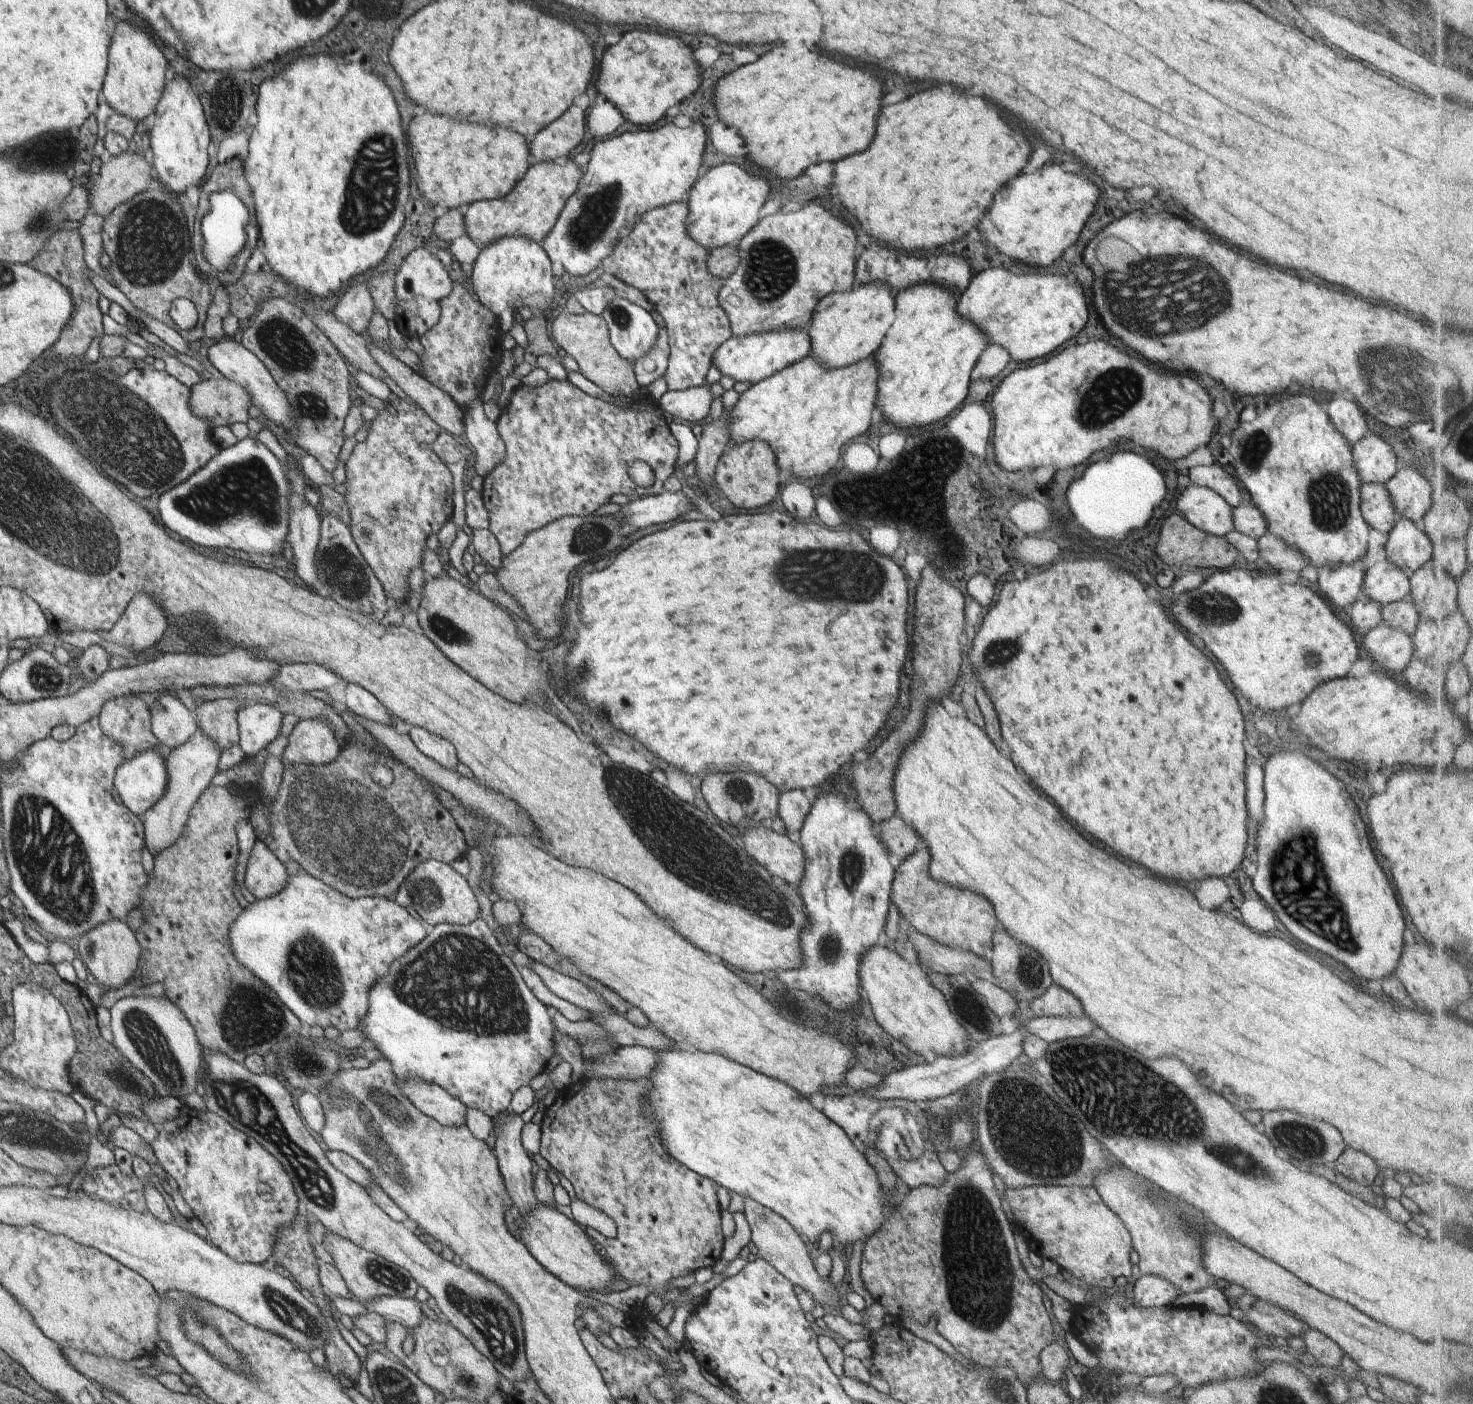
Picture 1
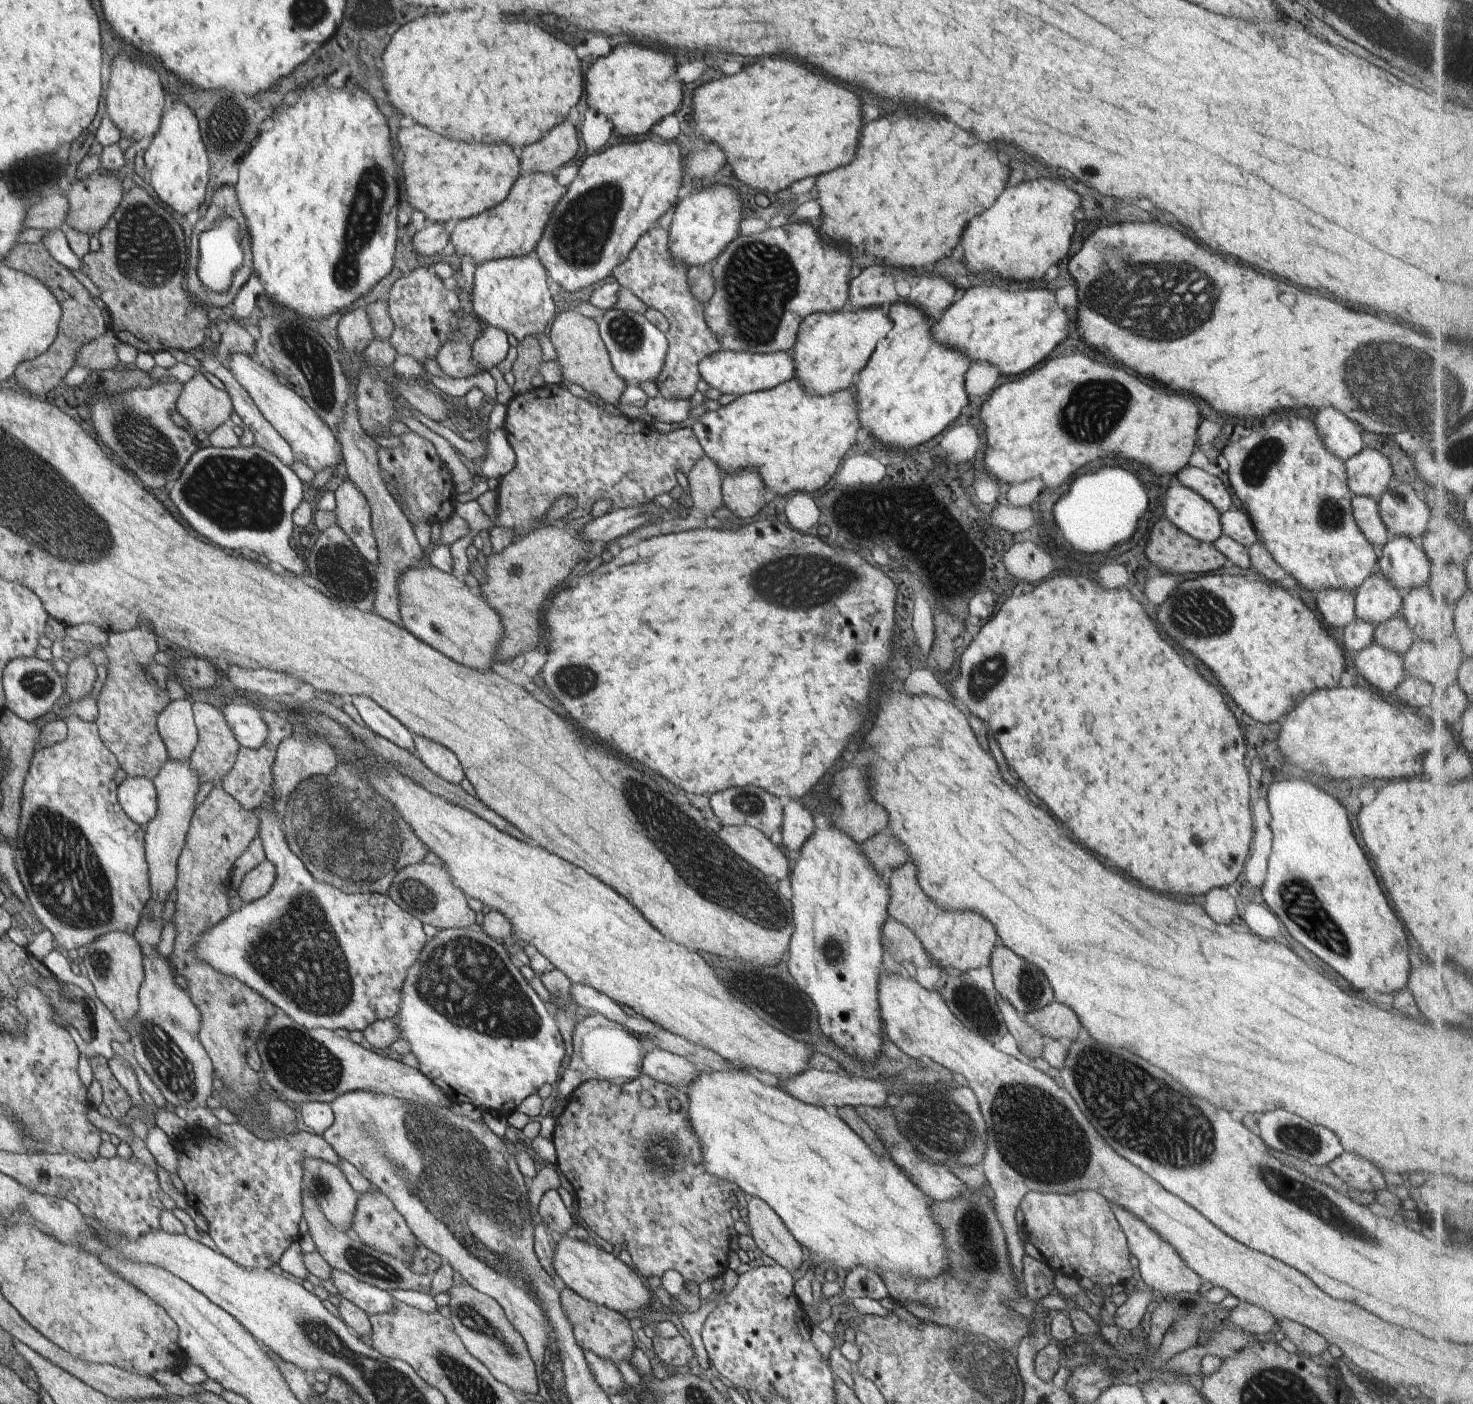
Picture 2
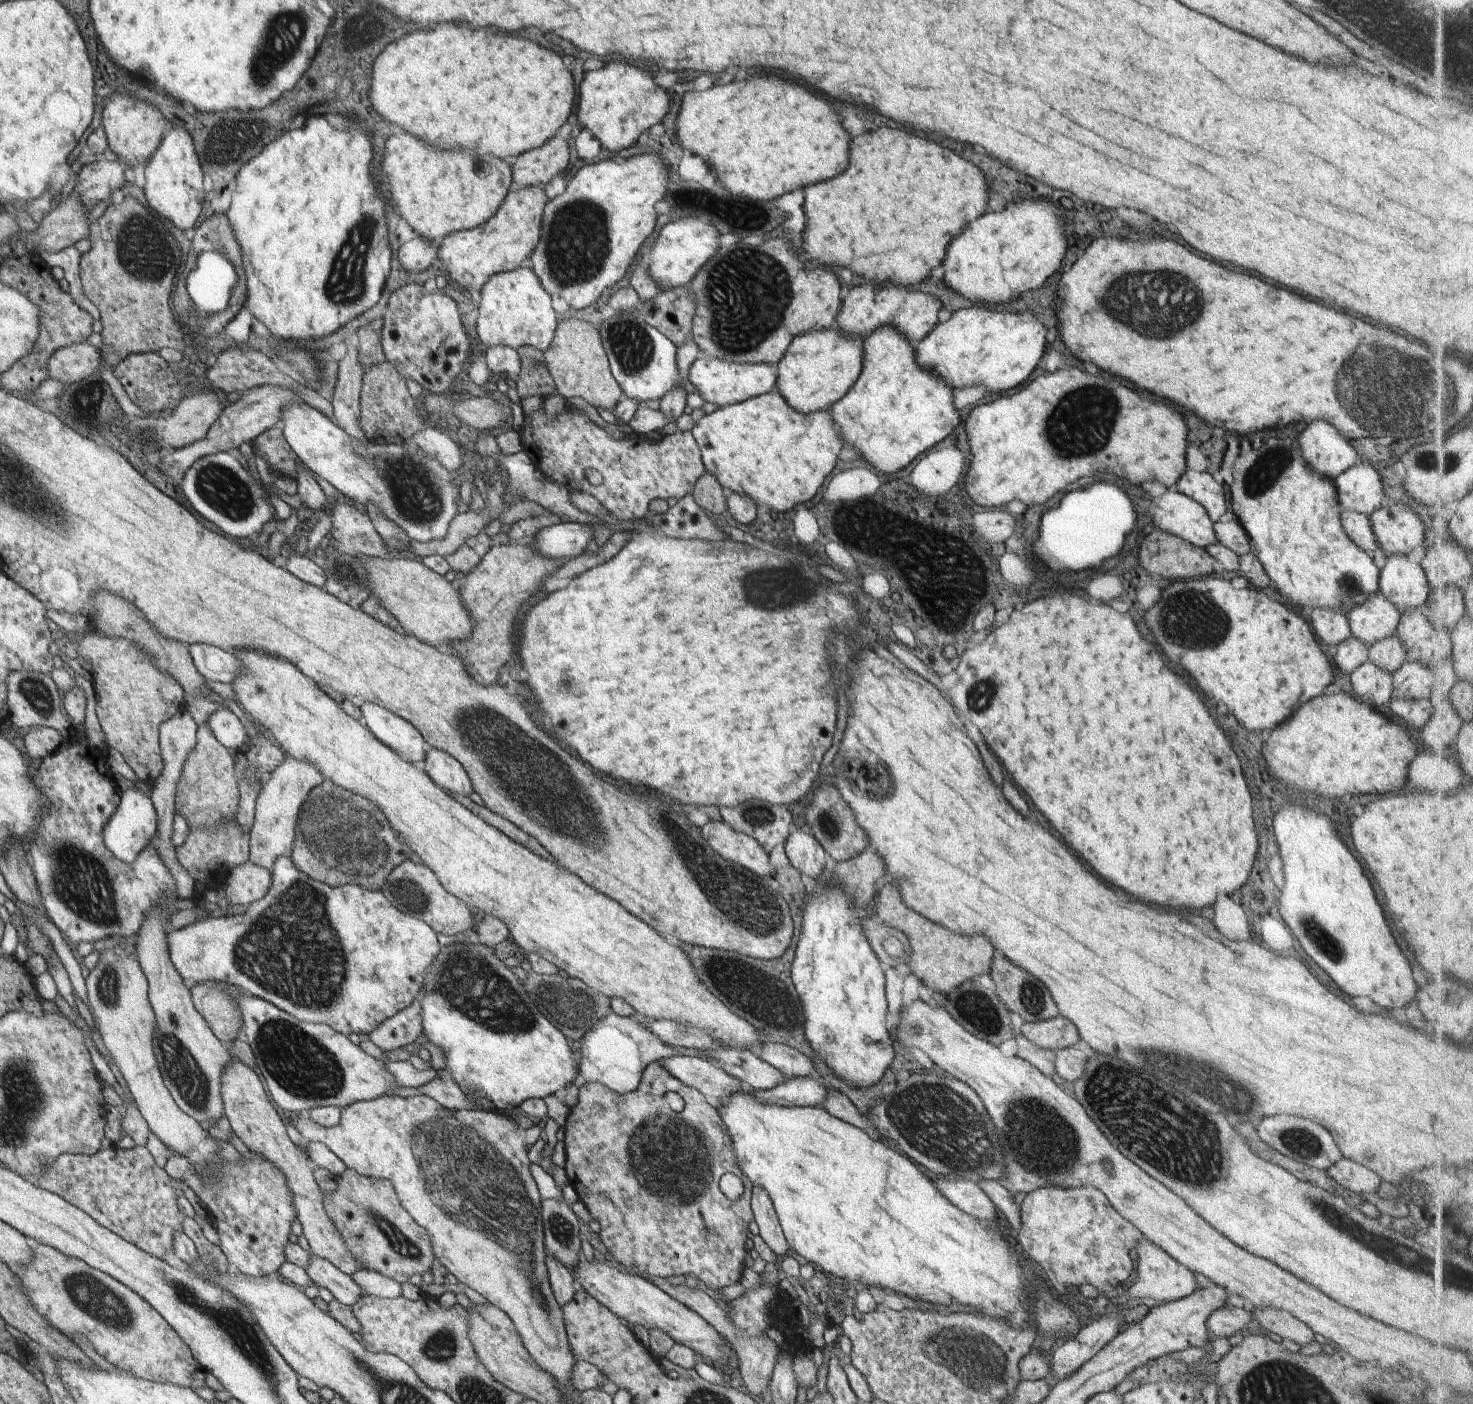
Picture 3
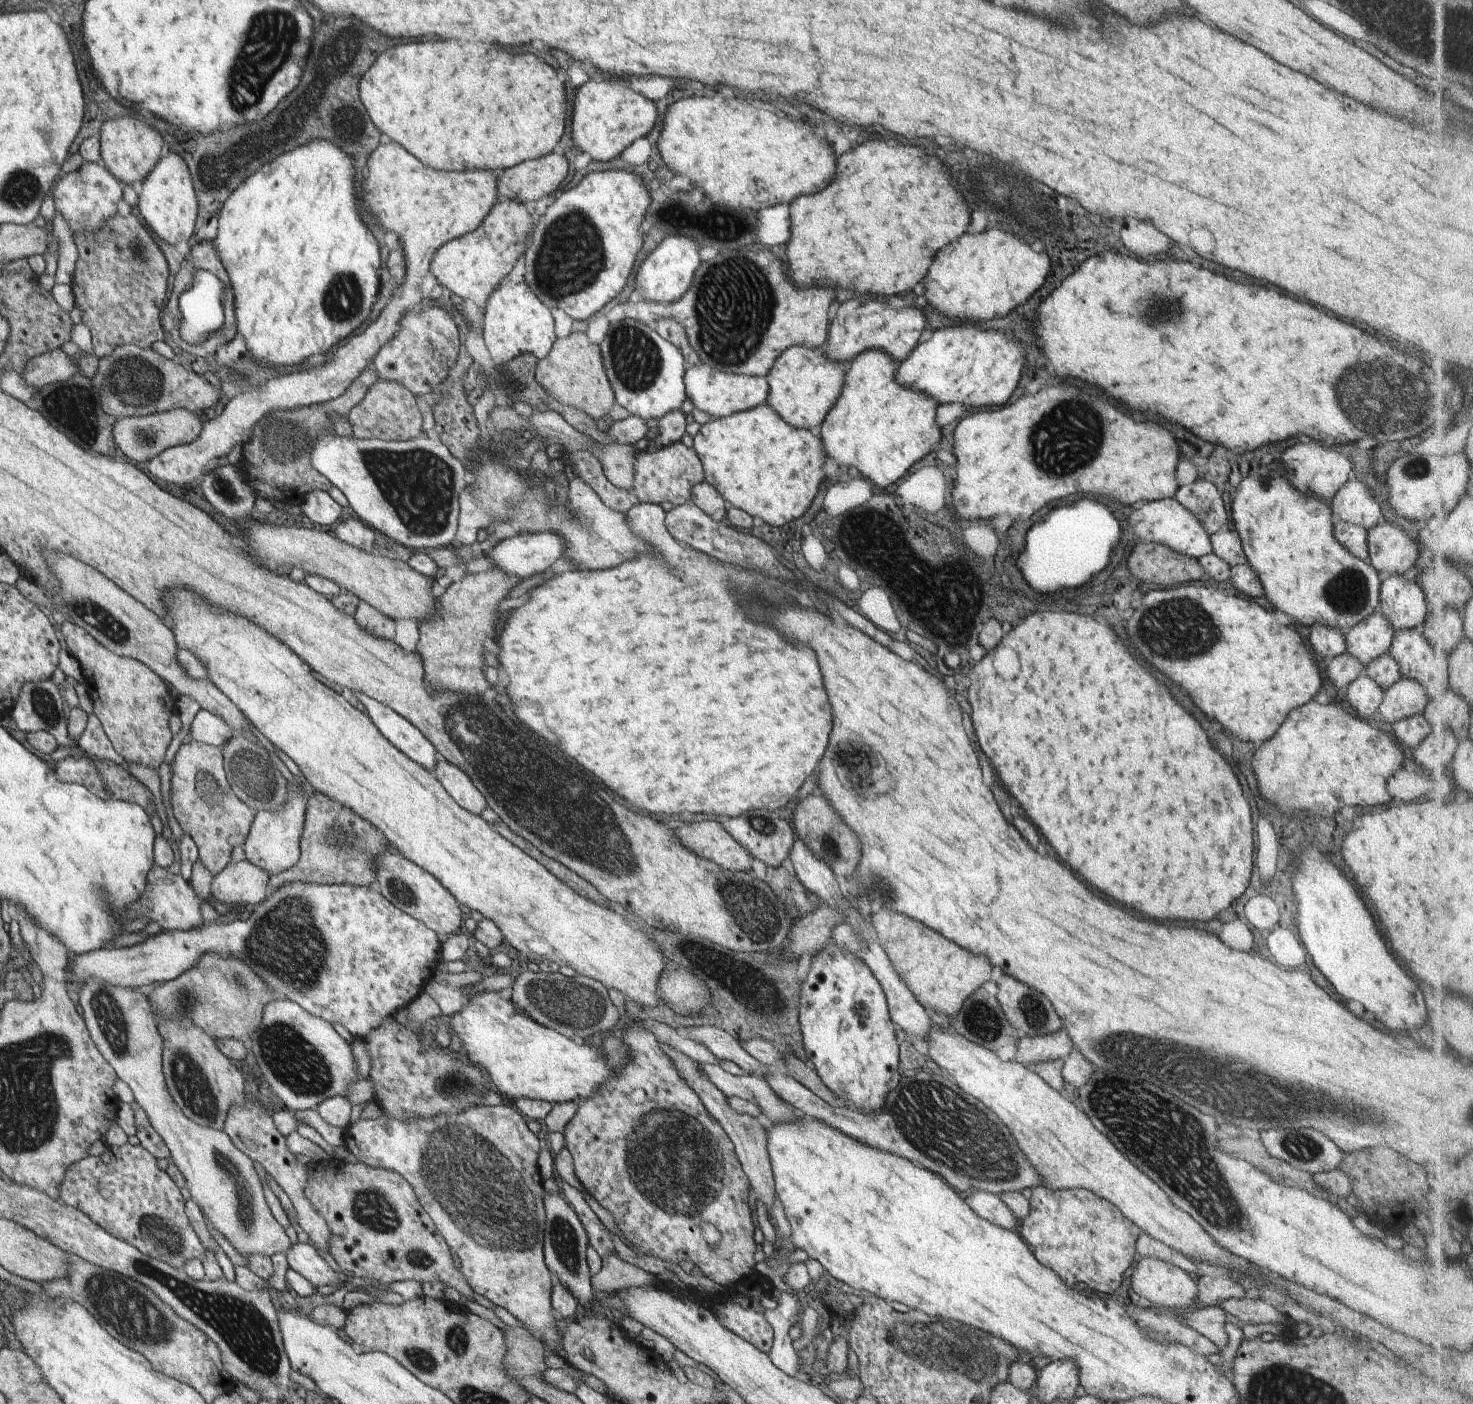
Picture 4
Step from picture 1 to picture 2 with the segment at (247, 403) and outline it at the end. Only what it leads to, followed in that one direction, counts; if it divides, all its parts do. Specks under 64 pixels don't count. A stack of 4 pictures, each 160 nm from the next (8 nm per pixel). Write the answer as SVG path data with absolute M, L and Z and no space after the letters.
M198 370L196 374L183 386L182 394L175 406L175 410L188 422L186 432L194 438L196 446L210 447L208 435L214 430L218 430L220 425L231 424L232 414L236 414L235 402L232 402L232 395L214 379L207 377L203 370Z

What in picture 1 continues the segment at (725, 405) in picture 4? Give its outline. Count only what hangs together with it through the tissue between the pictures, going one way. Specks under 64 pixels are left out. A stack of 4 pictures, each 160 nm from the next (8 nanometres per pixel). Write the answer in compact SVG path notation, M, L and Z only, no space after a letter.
M786 328L783 331L754 333L745 337L732 336L716 349L712 363L722 376L732 376L735 382L749 382L752 386L810 354L811 342L807 329Z

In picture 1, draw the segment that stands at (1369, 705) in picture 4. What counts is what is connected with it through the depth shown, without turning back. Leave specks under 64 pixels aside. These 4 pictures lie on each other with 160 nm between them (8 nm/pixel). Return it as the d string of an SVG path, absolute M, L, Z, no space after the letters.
M1382 623L1363 637L1362 646L1368 652L1366 659L1371 661L1376 668L1384 670L1384 672L1394 672L1394 674L1402 672L1413 658L1412 636L1407 635L1404 631Z

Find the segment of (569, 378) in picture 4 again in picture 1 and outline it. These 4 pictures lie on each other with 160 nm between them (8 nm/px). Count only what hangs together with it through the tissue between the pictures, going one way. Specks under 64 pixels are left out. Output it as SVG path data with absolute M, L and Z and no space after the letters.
M568 310L554 313L551 324L552 338L560 348L564 348L568 357L574 358L580 369L580 374L588 378L612 395L624 394L631 399L640 395L641 388L636 380L634 364L622 358L609 341L609 328L602 315L584 313L575 315Z

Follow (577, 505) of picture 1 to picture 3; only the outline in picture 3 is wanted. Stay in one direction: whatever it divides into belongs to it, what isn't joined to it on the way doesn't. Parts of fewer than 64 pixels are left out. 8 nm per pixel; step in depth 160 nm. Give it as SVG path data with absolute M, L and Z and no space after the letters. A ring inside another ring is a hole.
M543 408L526 415L522 428L523 450L532 459L537 470L541 470L550 480L563 484L570 491L587 492L597 498L605 506L607 513L619 520L636 521L650 515L648 505L656 498L676 498L682 500L687 494L693 494L696 481L705 473L701 459L701 450L691 432L676 432L663 435L662 440L654 444L646 442L642 436L632 434L624 439L614 439L600 425L592 422L586 415L578 411L564 408L555 421L548 419ZM594 468L604 477L600 486L592 485L586 478L586 470Z

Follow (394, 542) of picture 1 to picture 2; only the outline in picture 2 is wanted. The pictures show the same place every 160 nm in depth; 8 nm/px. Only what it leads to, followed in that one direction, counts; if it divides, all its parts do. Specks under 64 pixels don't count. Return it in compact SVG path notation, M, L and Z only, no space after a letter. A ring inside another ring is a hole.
M410 432L400 435L402 444L394 448L379 448L379 467L385 485L390 494L396 498L404 514L408 516L412 526L416 521L428 519L430 522L442 522L451 516L452 506L452 478L449 468L436 453L436 448L431 441ZM346 478L345 483L334 489L336 500L336 522L354 543L360 554L377 566L378 551L376 537L371 527L371 510L366 497Z

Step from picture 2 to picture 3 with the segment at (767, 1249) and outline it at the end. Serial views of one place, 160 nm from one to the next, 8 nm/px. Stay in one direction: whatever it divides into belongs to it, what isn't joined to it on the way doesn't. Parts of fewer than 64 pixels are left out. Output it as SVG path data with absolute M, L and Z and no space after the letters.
M753 1185L751 1198L751 1209L753 1218L760 1229L761 1236L768 1246L782 1257L791 1252L790 1245L786 1240L779 1218L777 1217L775 1206L765 1188L760 1185Z

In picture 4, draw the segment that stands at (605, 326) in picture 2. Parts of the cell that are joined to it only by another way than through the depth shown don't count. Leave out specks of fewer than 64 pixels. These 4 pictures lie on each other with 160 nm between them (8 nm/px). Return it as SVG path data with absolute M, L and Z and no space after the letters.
M630 317L609 324L600 348L615 401L632 416L641 418L642 422L652 418L658 420L684 404L687 392L683 379L686 369L683 354L658 335L655 327Z

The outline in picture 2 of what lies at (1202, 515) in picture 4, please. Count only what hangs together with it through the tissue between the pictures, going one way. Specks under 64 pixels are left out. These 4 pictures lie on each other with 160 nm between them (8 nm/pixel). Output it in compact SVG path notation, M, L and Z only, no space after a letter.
M1190 464L1184 467L1176 476L1185 487L1191 488L1194 492L1204 497L1220 514L1234 508L1232 496L1226 490L1226 486L1220 478L1209 474L1207 471Z

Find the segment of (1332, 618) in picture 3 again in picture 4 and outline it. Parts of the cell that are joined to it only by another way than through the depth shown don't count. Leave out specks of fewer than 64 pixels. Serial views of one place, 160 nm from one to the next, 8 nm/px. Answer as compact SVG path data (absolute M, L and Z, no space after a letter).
M1312 625L1308 642L1312 646L1312 654L1318 661L1334 658L1347 652L1344 632L1333 627Z

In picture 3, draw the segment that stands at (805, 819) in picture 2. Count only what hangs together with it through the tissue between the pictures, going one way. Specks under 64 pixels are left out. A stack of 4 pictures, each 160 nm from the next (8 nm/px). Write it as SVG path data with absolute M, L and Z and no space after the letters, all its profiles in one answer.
M792 826L785 842L785 853L792 866L800 873L817 881L826 878L826 851L808 827Z

